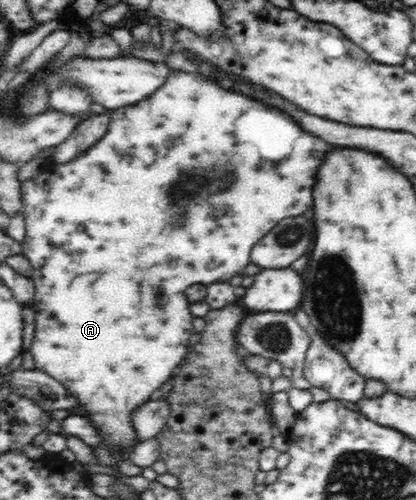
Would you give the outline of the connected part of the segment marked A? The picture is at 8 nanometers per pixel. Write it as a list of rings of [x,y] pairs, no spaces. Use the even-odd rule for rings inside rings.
[[[173,70],[166,78],[166,82],[146,100],[132,106],[113,109],[110,115],[108,131],[98,143],[66,164],[53,166],[46,163],[38,176],[21,183],[24,201],[22,213],[26,229],[25,239],[21,243],[23,246],[21,254],[33,267],[31,279],[35,284],[35,293],[32,306],[36,314],[35,332],[29,351],[34,358],[35,368],[58,380],[70,394],[74,395],[78,407],[85,412],[83,416],[94,423],[94,429],[102,439],[98,446],[91,448],[94,457],[98,457],[98,464],[118,469],[117,464],[122,459],[129,461],[129,454],[139,442],[131,423],[131,412],[150,400],[152,393],[158,392],[160,386],[173,377],[173,371],[183,363],[188,354],[188,338],[193,333],[193,322],[184,290],[192,284],[228,282],[232,276],[236,276],[250,264],[250,252],[254,245],[258,244],[258,240],[264,238],[278,222],[285,218],[300,216],[312,208],[314,204],[312,190],[318,174],[316,170],[322,164],[322,158],[326,156],[330,145],[303,130],[296,119],[286,111],[262,101],[250,100],[248,96],[242,94],[234,94],[216,81],[212,81],[210,77],[180,70]],[[226,174],[232,174],[230,186],[224,184]],[[86,274],[90,274],[90,282],[86,282],[88,287],[72,288],[74,280],[76,278],[82,280]]]

